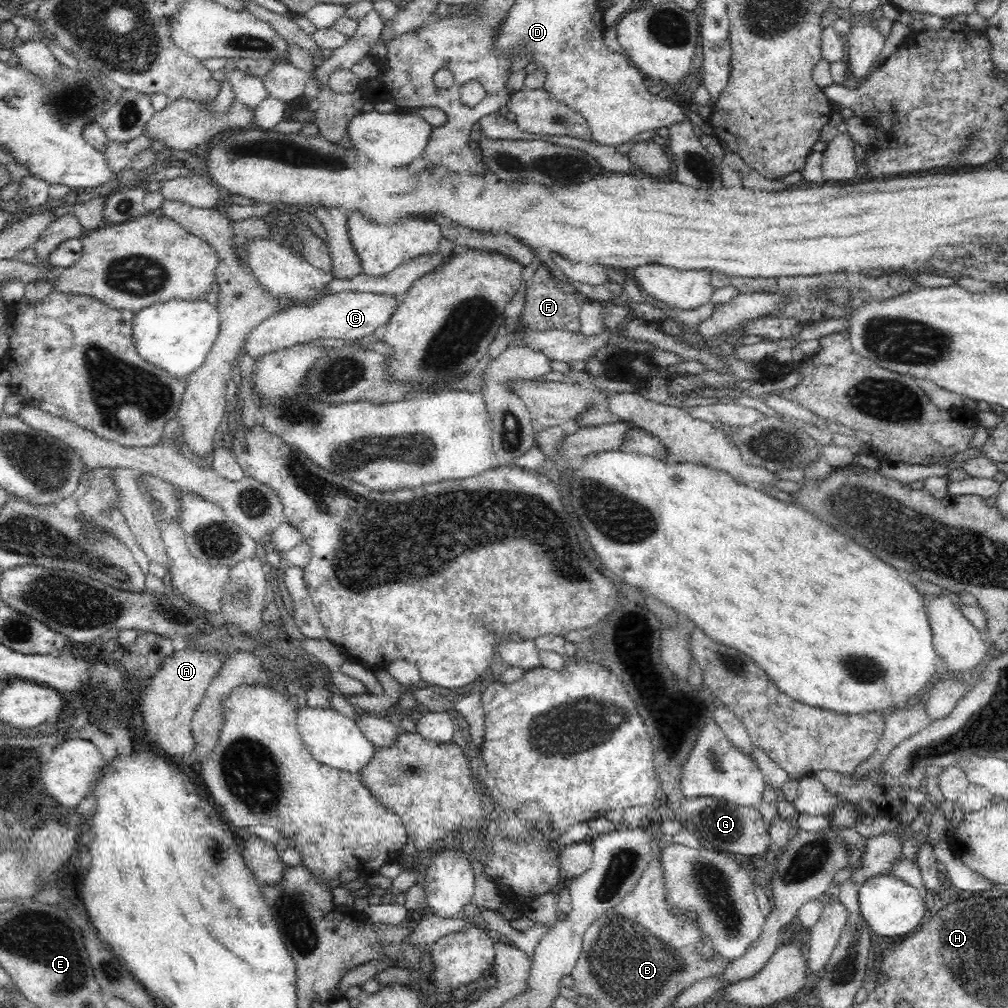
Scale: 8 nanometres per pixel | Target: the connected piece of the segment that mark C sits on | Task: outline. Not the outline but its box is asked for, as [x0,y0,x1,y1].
[245,291,394,358]

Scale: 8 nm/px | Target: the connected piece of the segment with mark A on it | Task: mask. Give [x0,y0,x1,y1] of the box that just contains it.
[136,646,224,761]

